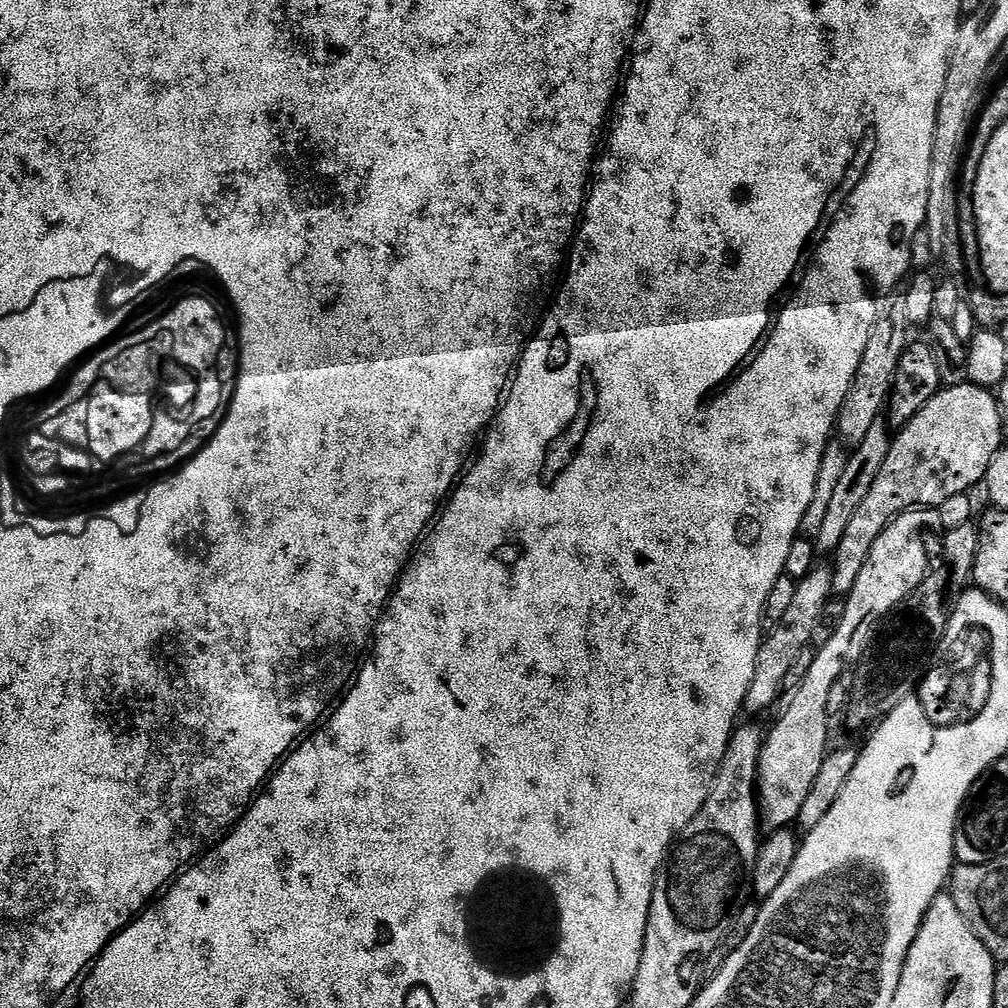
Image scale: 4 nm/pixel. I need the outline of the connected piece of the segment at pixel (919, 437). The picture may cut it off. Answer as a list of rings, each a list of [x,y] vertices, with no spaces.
[[[965,382],[963,384],[954,384],[951,386],[941,387],[939,392],[934,394],[934,398],[930,398],[930,402],[926,402],[926,406],[922,406],[922,410],[918,410],[918,414],[914,414],[914,418],[910,418],[908,424],[903,425],[893,435],[892,445],[890,446],[890,454],[886,454],[886,462],[882,462],[882,470],[878,470],[878,479],[874,481],[874,486],[870,489],[870,494],[866,494],[866,498],[858,505],[858,511],[854,513],[854,519],[846,526],[846,534],[842,534],[842,542],[838,542],[834,557],[831,561],[832,570],[832,591],[837,597],[847,597],[849,592],[854,590],[854,586],[858,582],[858,574],[862,574],[862,566],[866,566],[866,558],[870,558],[870,546],[874,546],[874,541],[877,540],[878,534],[882,534],[882,530],[888,525],[895,516],[900,515],[901,512],[909,510],[936,510],[940,505],[945,504],[950,498],[955,496],[963,496],[969,490],[971,484],[976,484],[985,479],[988,475],[988,467],[994,458],[994,454],[1005,443],[1004,440],[1004,420],[1002,417],[1002,409],[1000,407],[999,399],[989,389],[979,388],[977,384]]]

